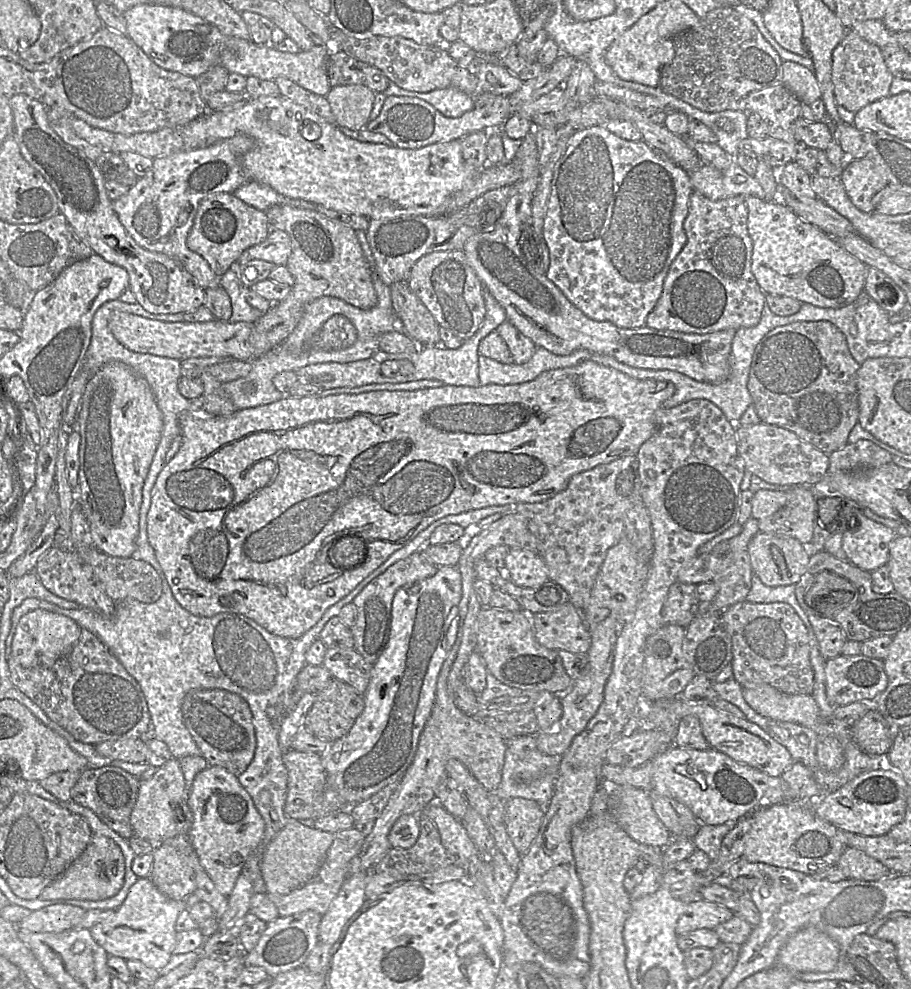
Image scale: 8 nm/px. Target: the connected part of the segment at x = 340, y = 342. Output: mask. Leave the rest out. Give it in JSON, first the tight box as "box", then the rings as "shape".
{"box":[306,314,357,350],"shape":[[[335,314],[326,320],[306,347],[340,350],[350,347],[356,338],[357,331],[352,322],[344,315]]]}

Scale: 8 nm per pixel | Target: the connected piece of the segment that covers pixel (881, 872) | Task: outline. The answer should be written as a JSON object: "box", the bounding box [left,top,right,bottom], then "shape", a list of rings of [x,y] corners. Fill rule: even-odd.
{"box":[837,847,892,881],"shape":[[[846,847],[837,865],[846,879],[878,881],[892,875],[881,862],[854,847]]]}

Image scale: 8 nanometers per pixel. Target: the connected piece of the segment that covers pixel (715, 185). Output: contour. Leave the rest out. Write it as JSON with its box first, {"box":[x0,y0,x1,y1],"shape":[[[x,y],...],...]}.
{"box":[689,159,766,201],"shape":[[[734,159],[725,170],[701,165],[689,173],[693,191],[712,201],[735,196],[766,199],[764,190],[756,178],[748,175]]]}

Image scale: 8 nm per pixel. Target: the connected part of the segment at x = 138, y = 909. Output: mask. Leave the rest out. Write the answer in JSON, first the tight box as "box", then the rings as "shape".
{"box":[90,878,188,970],"shape":[[[138,878],[114,915],[93,926],[90,933],[108,955],[138,960],[161,970],[169,962],[176,941],[175,924],[179,914],[188,909],[186,900],[173,900],[160,892],[149,878]]]}

